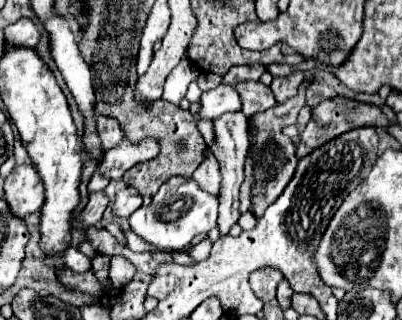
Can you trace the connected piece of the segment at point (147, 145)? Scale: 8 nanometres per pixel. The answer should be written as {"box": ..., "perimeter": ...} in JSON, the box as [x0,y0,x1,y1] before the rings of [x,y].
{"box":[98,136,160,180],"perimeter":[[[146,136],[140,142],[130,142],[128,138],[122,138],[118,146],[110,148],[104,154],[98,172],[112,180],[120,180],[126,170],[130,170],[138,162],[152,160],[158,154],[160,154],[160,146],[158,146],[158,138],[154,136]]]}

